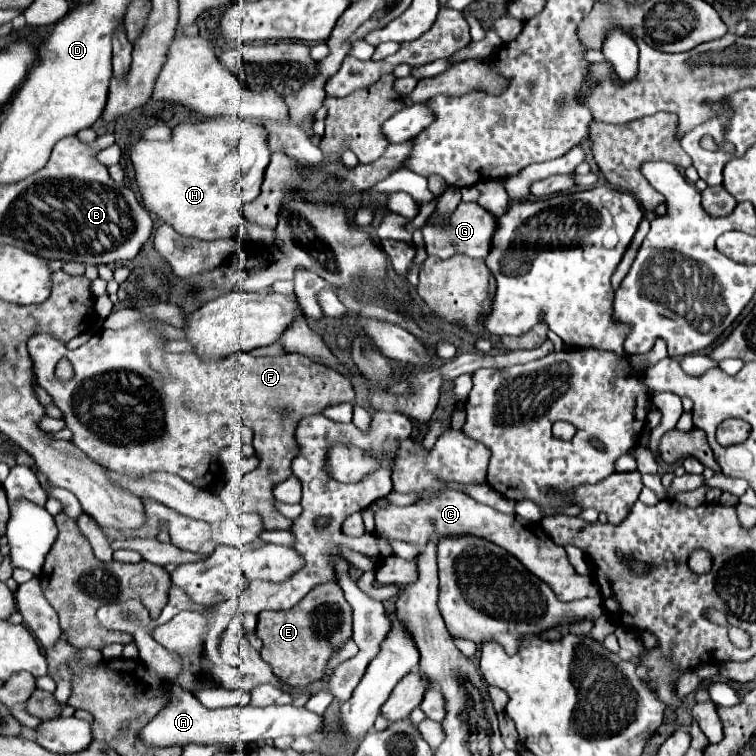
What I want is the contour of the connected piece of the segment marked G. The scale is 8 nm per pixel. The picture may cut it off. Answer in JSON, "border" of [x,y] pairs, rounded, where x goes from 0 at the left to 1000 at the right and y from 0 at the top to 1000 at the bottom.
{"border":[[[608,269],[590,290],[569,287],[558,300],[558,313],[563,321],[563,332],[579,337],[585,343],[601,337],[619,337],[619,340],[643,340],[648,332],[648,313],[656,303],[656,290],[640,279],[630,269]]]}

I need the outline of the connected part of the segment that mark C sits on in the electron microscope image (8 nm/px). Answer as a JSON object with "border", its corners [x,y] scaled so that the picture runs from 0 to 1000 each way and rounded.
{"border":[[[590,647],[579,655],[569,655],[563,660],[556,660],[545,668],[526,671],[526,668],[511,668],[500,671],[497,676],[497,705],[513,710],[513,713],[526,713],[526,716],[545,716],[553,724],[561,724],[566,716],[582,716],[585,710],[606,710],[606,708],[627,708],[646,713],[656,718],[659,724],[669,726],[677,731],[701,758],[706,758],[714,769],[722,769],[728,779],[733,779],[733,787],[741,795],[762,795],[762,792],[775,792],[775,790],[788,790],[794,787],[791,771],[780,761],[765,761],[762,753],[754,747],[751,734],[746,724],[735,721],[717,705],[714,692],[704,692],[696,687],[688,687],[683,681],[667,681],[646,668],[632,665],[630,660],[608,652]]]}

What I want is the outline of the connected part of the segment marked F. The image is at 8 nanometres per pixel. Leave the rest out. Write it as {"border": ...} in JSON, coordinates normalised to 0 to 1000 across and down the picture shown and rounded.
{"border":[[[310,467],[304,472],[294,472],[280,480],[265,480],[262,496],[254,499],[257,507],[249,504],[249,530],[254,538],[267,538],[272,530],[296,530],[307,528],[312,533],[315,546],[320,549],[320,557],[325,565],[336,570],[336,594],[341,597],[344,607],[341,618],[320,636],[331,636],[331,649],[325,649],[328,642],[320,642],[320,673],[317,673],[317,644],[307,657],[302,655],[296,660],[304,679],[315,681],[320,676],[336,676],[349,687],[352,700],[384,700],[386,687],[378,687],[362,668],[362,644],[373,636],[378,636],[386,628],[386,607],[394,602],[394,589],[389,583],[389,567],[394,565],[394,557],[399,552],[426,546],[431,536],[447,533],[447,530],[468,530],[468,515],[463,504],[437,491],[429,483],[413,480],[405,470],[384,467],[376,472],[336,472],[331,467]]]}

